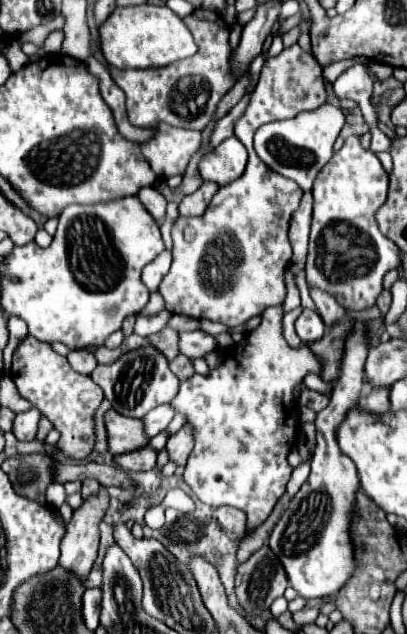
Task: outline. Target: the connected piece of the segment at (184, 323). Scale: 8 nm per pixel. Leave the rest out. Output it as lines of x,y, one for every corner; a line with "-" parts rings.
172,316
168,326
178,330
178,332
190,332
190,330
198,330
200,328
200,320
188,318
188,316

